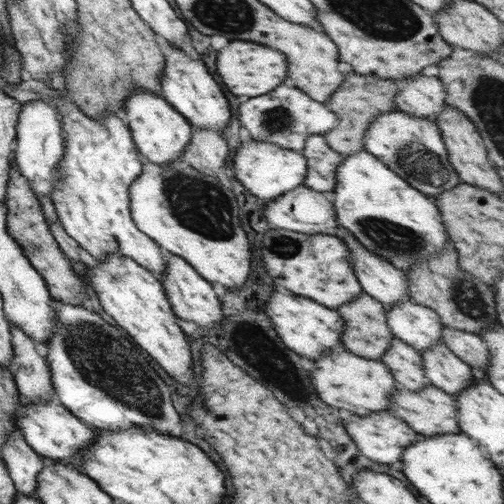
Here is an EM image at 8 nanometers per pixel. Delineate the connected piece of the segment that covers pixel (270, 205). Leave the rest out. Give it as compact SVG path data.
M302 184L297 186L296 189L289 190L288 193L284 193L281 197L262 204L266 206L266 210L264 210L266 220L274 226L274 229L282 228L307 235L318 233L336 234L335 230L337 229L338 222L335 218L333 201L327 193L312 190Z

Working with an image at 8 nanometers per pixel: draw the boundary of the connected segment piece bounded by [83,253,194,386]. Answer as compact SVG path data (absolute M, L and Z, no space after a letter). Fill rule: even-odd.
M114 253L105 258L105 262L99 261L95 266L86 268L87 272L83 276L83 280L88 282L94 288L96 296L102 305L102 308L115 321L131 340L134 340L144 352L148 352L146 356L150 356L174 378L178 378L178 382L192 386L194 384L194 370L190 370L192 366L192 354L190 354L190 342L186 340L186 335L180 329L170 303L168 302L163 284L158 280L147 268L140 266L130 257L125 257L120 253Z

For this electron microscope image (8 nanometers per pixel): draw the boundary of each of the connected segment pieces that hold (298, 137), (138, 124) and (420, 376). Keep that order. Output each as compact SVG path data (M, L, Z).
M291 83L290 86L286 84L276 86L270 94L249 97L240 105L237 118L241 126L250 132L252 139L270 142L299 153L306 146L306 138L312 134L326 136L338 124L338 117L325 103L310 98L310 95L292 86Z
M136 89L125 100L122 117L129 126L141 156L157 165L169 165L169 162L181 159L183 150L192 142L193 127L164 97Z
M394 338L392 346L381 361L390 369L394 381L401 388L417 391L430 384L424 375L421 353L398 338Z

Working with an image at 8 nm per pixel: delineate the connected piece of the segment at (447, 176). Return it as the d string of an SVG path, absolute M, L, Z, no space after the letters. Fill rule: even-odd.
M400 110L390 111L389 113L380 113L374 117L365 130L364 147L370 154L373 154L378 160L390 167L400 178L406 179L406 182L413 186L422 194L435 197L445 190L453 189L458 183L462 182L452 163L446 150L446 145L442 141L437 124L430 119L420 118Z

